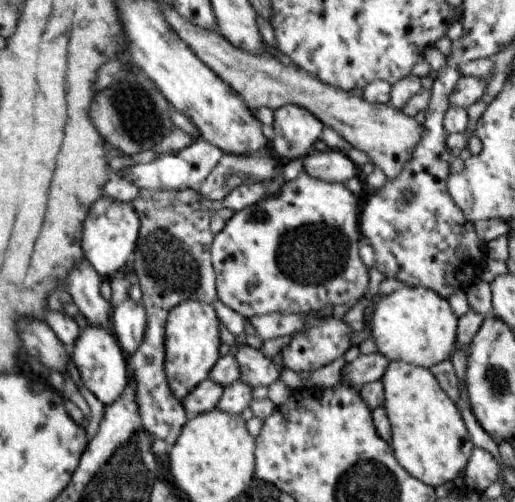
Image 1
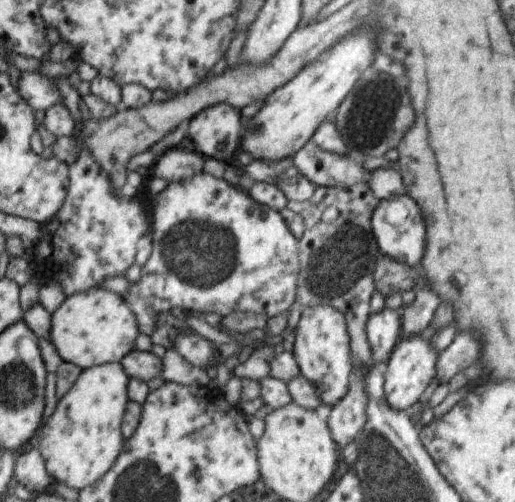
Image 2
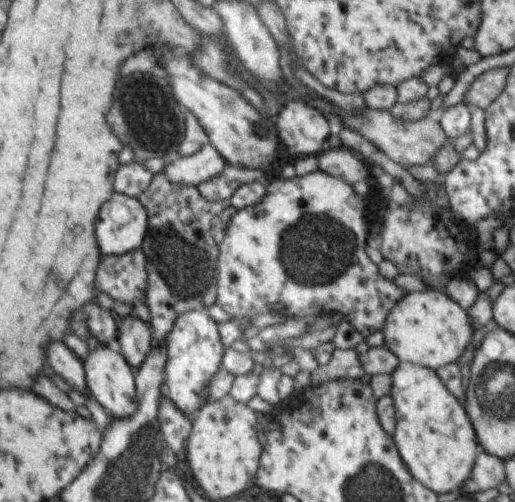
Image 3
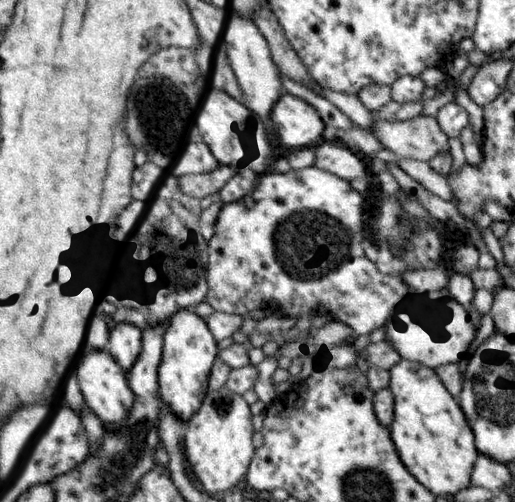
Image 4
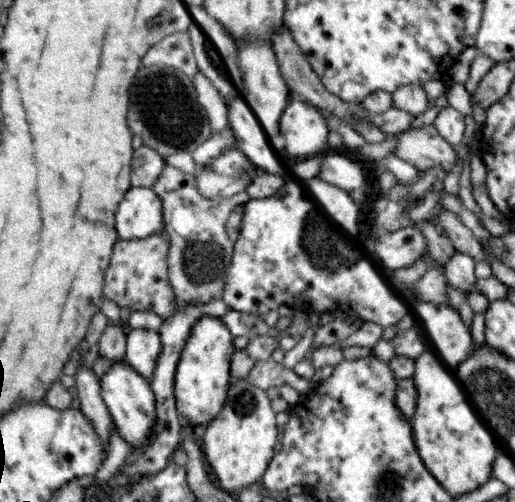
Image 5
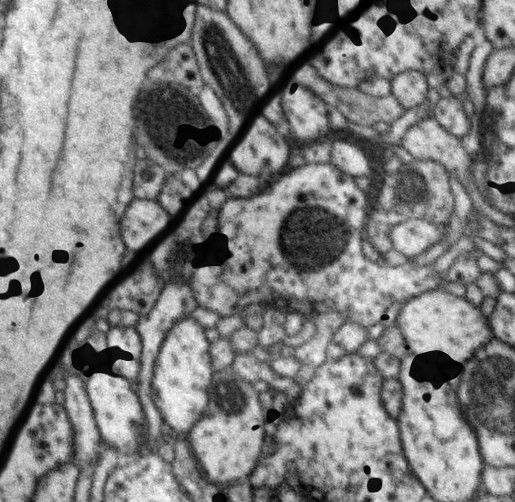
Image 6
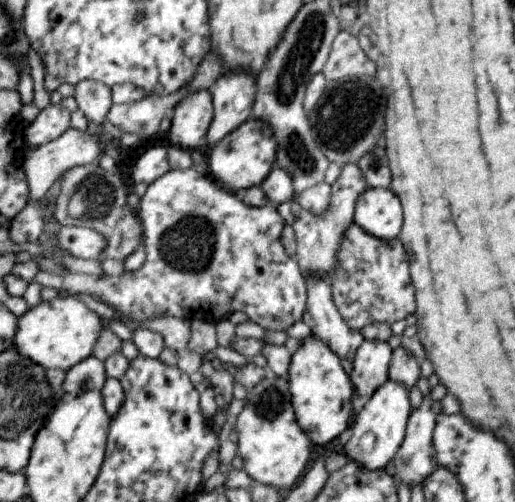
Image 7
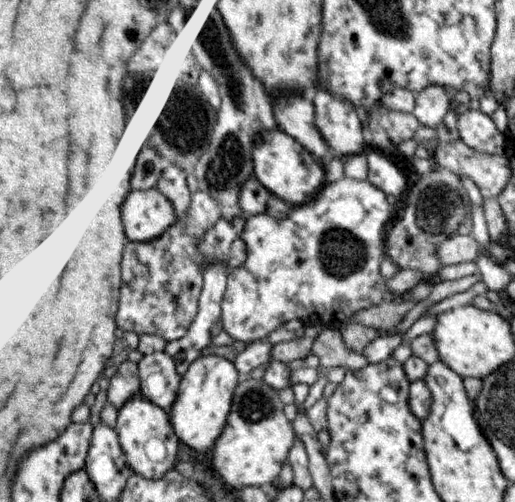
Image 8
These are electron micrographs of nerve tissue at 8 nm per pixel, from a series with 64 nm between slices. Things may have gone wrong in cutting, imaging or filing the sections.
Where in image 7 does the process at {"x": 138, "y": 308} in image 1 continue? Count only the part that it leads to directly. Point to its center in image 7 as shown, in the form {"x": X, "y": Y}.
{"x": 370, "y": 359}

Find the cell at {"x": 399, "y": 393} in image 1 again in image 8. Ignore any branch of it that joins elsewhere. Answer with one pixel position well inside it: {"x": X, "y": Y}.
{"x": 465, "y": 471}

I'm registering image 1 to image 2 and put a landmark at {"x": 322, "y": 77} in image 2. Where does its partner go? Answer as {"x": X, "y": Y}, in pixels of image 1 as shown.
{"x": 192, "y": 77}

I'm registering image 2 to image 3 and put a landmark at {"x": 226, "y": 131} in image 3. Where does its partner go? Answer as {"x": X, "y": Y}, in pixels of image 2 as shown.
{"x": 288, "y": 131}

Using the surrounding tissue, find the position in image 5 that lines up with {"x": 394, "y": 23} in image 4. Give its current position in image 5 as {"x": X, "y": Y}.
{"x": 396, "y": 30}

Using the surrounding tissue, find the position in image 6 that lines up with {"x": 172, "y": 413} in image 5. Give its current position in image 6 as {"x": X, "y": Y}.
{"x": 153, "y": 407}

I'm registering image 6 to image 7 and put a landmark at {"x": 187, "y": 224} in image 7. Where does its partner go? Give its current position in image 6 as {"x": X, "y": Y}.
{"x": 318, "y": 217}

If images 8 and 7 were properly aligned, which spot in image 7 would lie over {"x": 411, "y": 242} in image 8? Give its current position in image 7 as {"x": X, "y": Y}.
{"x": 116, "y": 233}

